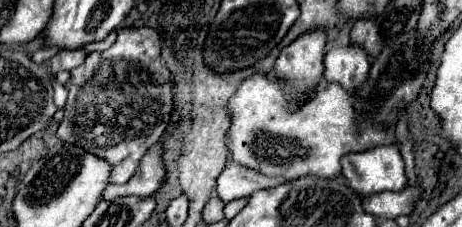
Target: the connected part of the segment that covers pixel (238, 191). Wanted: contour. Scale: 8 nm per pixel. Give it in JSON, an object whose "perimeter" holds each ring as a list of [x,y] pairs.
{"perimeter":[[[234,161],[226,163],[226,167],[222,169],[216,181],[218,181],[218,195],[224,203],[238,199],[238,197],[250,197],[254,191],[284,183],[282,179],[268,179],[252,169],[244,169],[242,165]]]}

